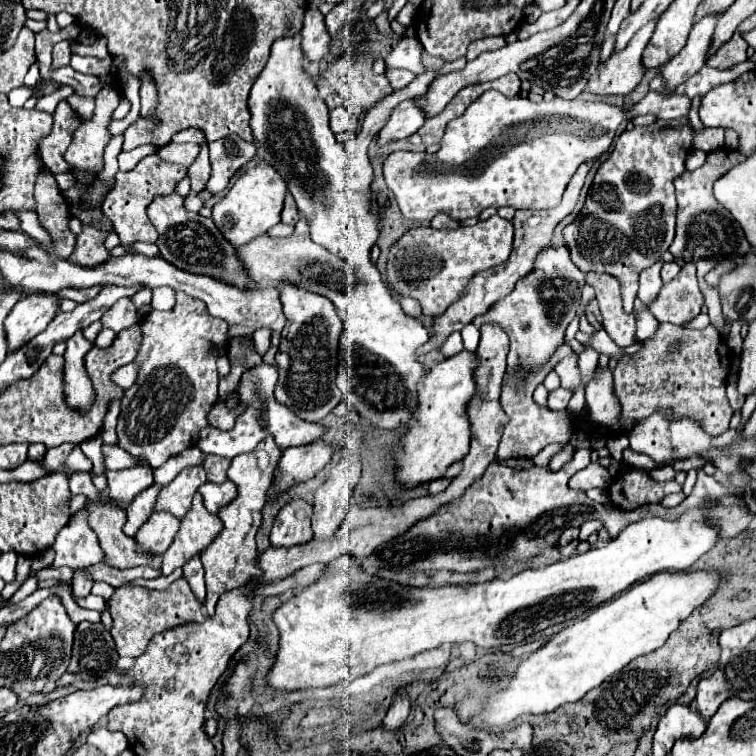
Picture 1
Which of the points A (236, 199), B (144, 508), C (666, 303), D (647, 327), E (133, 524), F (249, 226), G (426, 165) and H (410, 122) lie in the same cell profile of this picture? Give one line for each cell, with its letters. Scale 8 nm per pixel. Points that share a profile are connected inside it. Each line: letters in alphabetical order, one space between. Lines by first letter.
A F
B E
C
D
G
H

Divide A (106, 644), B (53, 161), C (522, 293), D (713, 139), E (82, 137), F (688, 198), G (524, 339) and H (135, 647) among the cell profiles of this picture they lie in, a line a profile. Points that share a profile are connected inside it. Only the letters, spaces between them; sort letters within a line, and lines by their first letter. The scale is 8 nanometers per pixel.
A
B
C G
D
E
F
H

